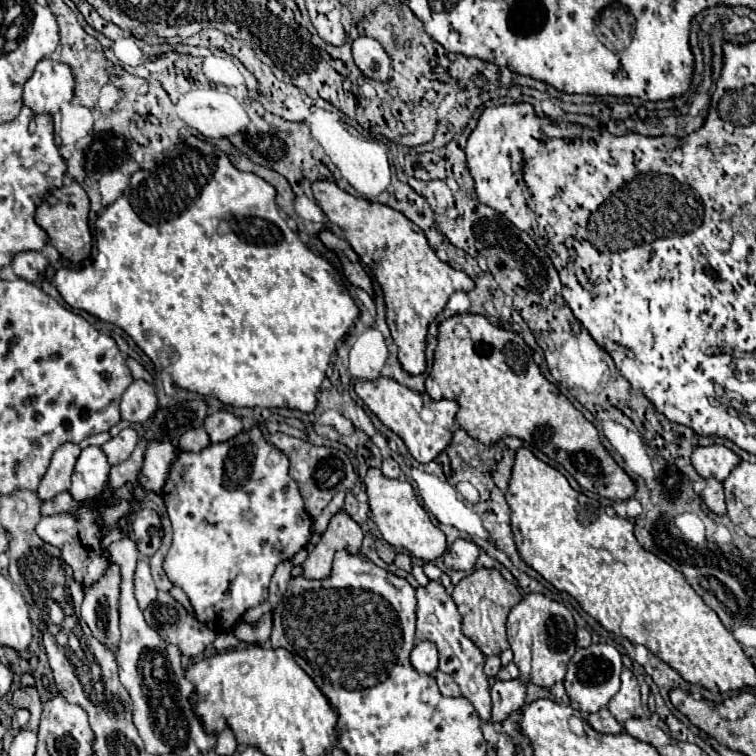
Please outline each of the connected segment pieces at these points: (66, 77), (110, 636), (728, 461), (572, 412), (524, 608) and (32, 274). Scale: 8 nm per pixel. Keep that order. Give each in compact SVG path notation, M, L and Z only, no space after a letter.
M43 58L31 78L23 84L23 106L33 114L55 114L61 102L71 102L75 80L65 62Z
M109 562L99 582L83 588L81 616L93 636L111 652L119 648L119 594L121 572L115 562Z
M721 444L697 448L697 450L693 452L691 460L693 460L695 470L697 470L705 480L707 480L707 478L717 478L719 482L725 482L727 476L731 474L731 470L733 470L735 466L739 466L739 462L741 462L741 458L739 458L733 450L729 450L729 448L721 446Z
M455 314L439 326L439 344L425 388L433 400L447 398L461 406L457 424L471 438L483 444L507 436L533 442L545 456L563 464L581 488L619 502L635 496L637 484L607 452L597 428L541 374L523 338L493 326L485 316Z
M525 594L521 602L509 612L507 640L513 650L513 662L517 664L521 678L543 688L551 688L563 680L567 662L575 654L575 620L573 614L559 602L543 594Z
M21 252L13 258L11 268L19 278L25 278L33 284L41 284L45 270L49 268L49 260L41 252Z

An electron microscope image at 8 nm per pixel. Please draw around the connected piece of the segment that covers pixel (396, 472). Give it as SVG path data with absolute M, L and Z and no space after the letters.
M385 458L385 460L383 460L381 472L383 472L383 476L387 476L387 478L399 478L399 476L401 476L401 468L399 468L399 464L397 464L393 458Z

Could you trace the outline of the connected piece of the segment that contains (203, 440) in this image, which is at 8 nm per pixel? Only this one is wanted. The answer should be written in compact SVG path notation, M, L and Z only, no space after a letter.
M203 428L187 430L187 434L183 434L183 438L179 438L179 450L181 452L199 452L205 446L209 446L209 436Z

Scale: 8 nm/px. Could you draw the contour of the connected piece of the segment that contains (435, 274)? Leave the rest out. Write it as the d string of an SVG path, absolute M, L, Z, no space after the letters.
M327 180L315 182L313 194L329 222L345 232L345 238L353 250L371 268L377 282L381 284L387 304L387 324L395 344L399 346L399 362L403 370L415 376L423 374L427 370L425 348L429 324L445 308L449 296L455 290L469 292L473 290L475 282L465 272L453 270L449 264L441 262L435 250L429 246L423 230L405 218L399 210L369 202L365 198L355 198L341 190L335 182Z

